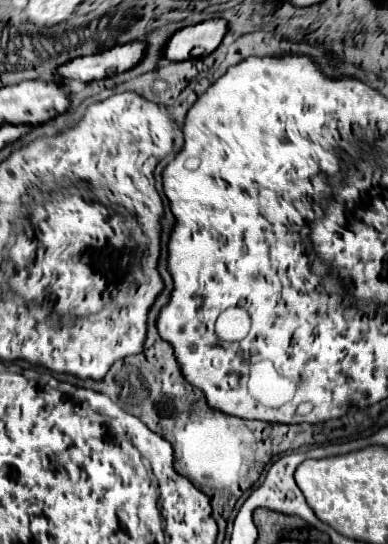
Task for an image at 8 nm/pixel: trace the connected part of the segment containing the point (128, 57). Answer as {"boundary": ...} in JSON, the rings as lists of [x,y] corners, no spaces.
{"boundary":[[[133,41],[133,43],[117,45],[113,49],[107,49],[103,53],[95,53],[89,57],[75,57],[55,71],[55,79],[93,81],[93,79],[113,77],[137,65],[143,57],[143,51],[145,51],[145,43]]]}

